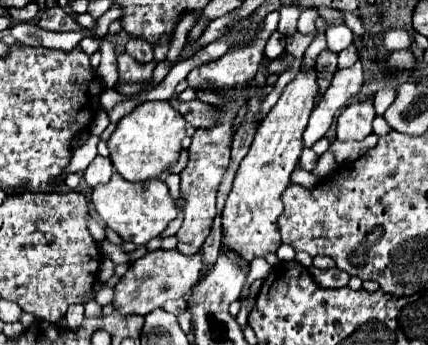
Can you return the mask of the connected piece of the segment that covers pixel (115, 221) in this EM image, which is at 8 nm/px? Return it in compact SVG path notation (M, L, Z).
M115 172L107 184L99 184L93 188L91 200L101 220L111 230L115 230L125 242L133 242L137 246L143 246L151 238L159 236L177 216L177 204L163 180L127 182L121 174Z

